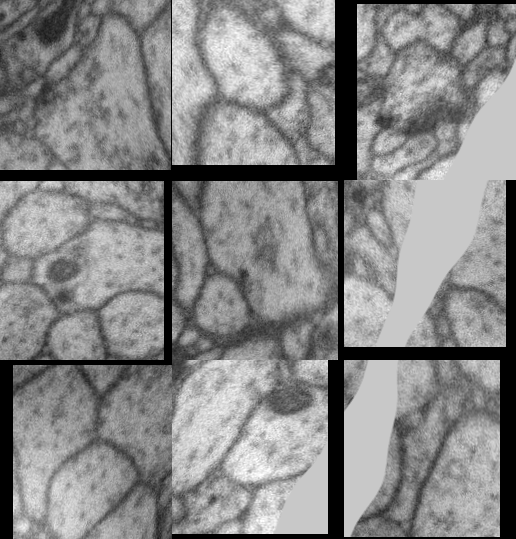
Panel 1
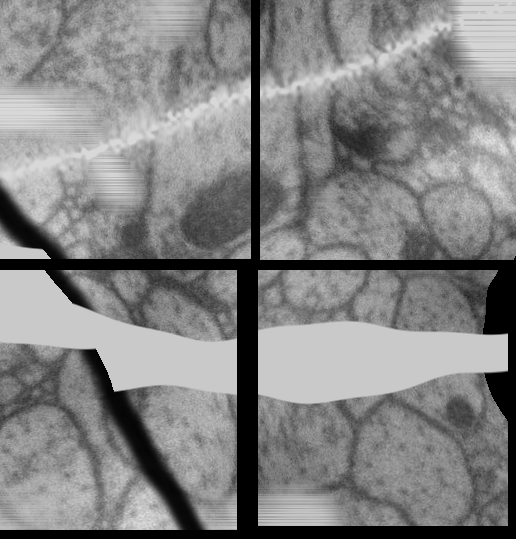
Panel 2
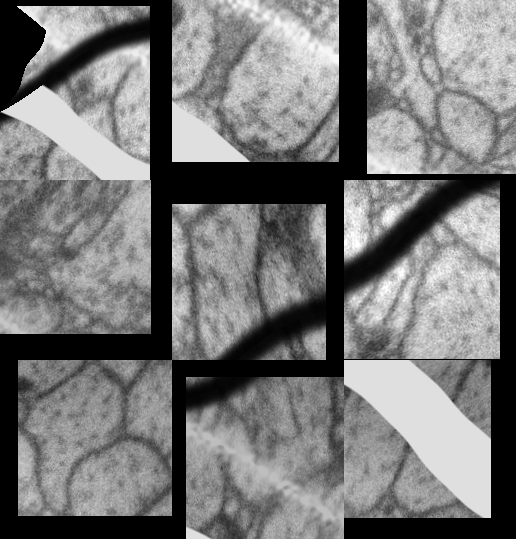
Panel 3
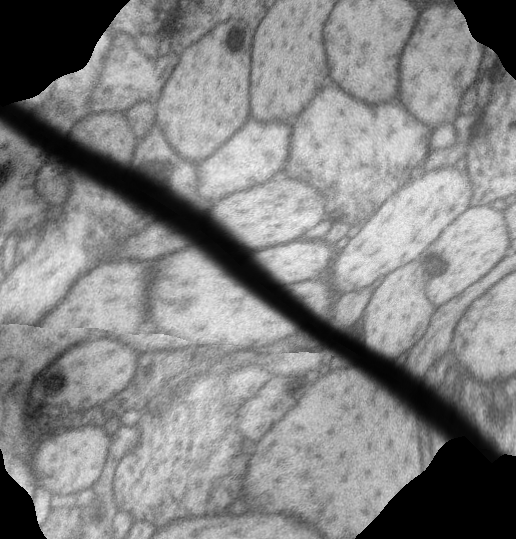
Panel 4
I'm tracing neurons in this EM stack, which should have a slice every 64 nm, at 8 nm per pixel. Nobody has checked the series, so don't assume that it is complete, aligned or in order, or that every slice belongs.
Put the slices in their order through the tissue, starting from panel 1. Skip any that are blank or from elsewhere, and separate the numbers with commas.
1, 3, 4, 2

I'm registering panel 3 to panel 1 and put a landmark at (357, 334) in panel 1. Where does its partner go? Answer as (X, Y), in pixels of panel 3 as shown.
(384, 150)

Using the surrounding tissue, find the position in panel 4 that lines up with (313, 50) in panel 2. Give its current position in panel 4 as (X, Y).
(82, 302)

